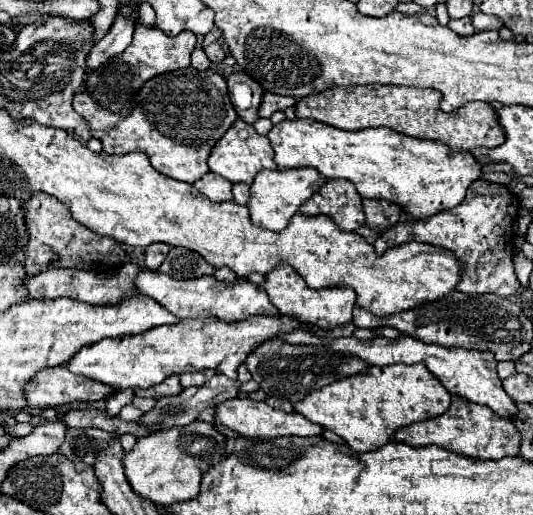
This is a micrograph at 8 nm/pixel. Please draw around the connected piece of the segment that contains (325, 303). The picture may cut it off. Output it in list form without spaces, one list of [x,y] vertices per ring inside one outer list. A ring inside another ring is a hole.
[[[287,264],[277,266],[271,274],[267,274],[267,282],[263,284],[263,290],[267,292],[267,296],[271,298],[271,302],[279,308],[281,314],[297,318],[305,324],[313,324],[319,326],[323,330],[333,330],[341,324],[351,322],[351,312],[355,306],[355,290],[351,288],[321,288],[321,290],[313,290],[309,288],[303,278]]]

